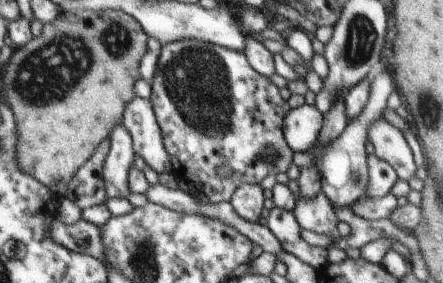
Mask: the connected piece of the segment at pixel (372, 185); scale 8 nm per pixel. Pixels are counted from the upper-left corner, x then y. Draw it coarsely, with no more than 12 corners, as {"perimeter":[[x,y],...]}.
{"perimeter":[[367,154],[364,197],[386,196],[399,179],[394,167]]}

